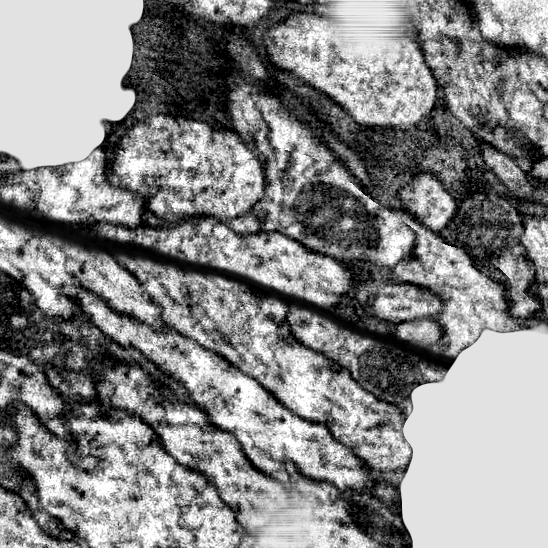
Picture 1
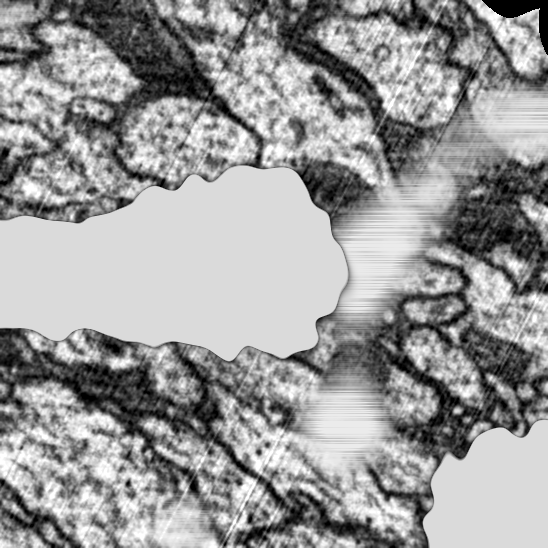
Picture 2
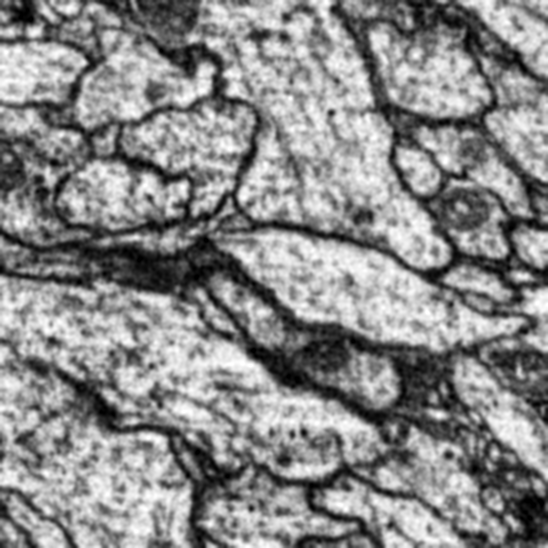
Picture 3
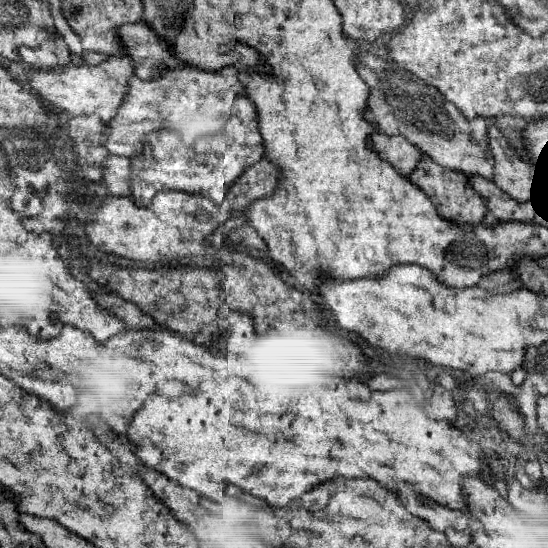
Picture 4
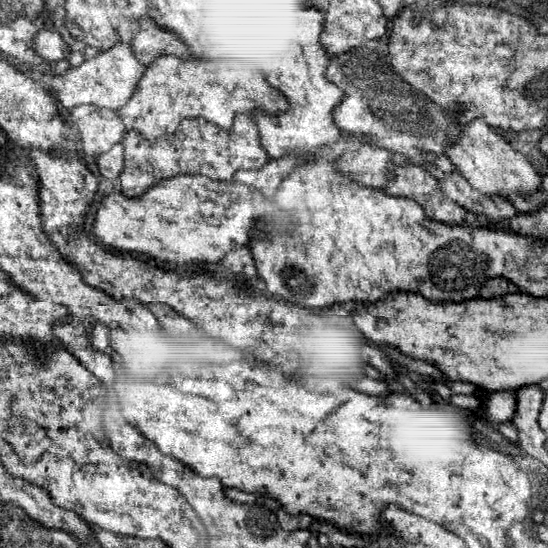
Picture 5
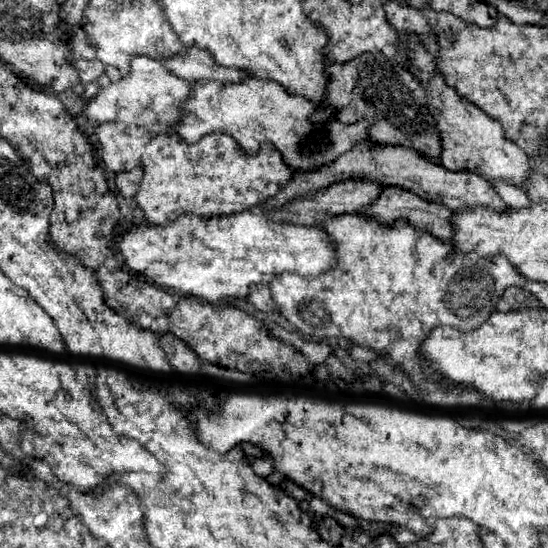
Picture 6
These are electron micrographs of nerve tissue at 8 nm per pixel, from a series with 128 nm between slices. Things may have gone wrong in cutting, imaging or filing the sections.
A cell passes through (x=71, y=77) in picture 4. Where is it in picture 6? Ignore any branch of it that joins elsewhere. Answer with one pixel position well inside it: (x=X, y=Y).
(x=149, y=96)

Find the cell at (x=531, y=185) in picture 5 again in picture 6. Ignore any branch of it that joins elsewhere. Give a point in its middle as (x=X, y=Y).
(x=472, y=142)

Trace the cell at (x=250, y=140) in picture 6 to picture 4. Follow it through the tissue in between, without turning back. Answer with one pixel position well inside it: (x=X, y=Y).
(x=198, y=103)

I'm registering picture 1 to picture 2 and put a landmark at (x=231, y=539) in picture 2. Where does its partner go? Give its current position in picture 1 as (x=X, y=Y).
(x=247, y=532)

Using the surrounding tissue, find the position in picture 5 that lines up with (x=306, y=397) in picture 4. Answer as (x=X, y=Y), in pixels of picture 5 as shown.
(x=320, y=411)

